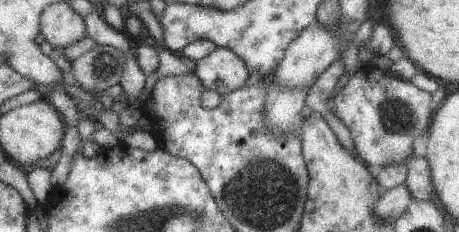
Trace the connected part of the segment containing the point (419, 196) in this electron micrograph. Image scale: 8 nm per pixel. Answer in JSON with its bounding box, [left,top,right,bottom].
[403,153,433,201]

